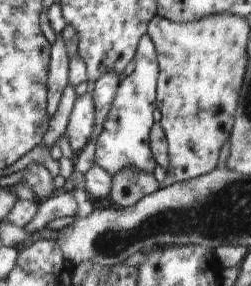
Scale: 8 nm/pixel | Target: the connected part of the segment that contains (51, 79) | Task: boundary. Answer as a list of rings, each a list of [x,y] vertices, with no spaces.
[[[59,34],[50,47],[50,64],[46,83],[48,89],[46,112],[49,117],[57,111],[65,86],[68,84],[69,62],[70,57],[63,38]]]

